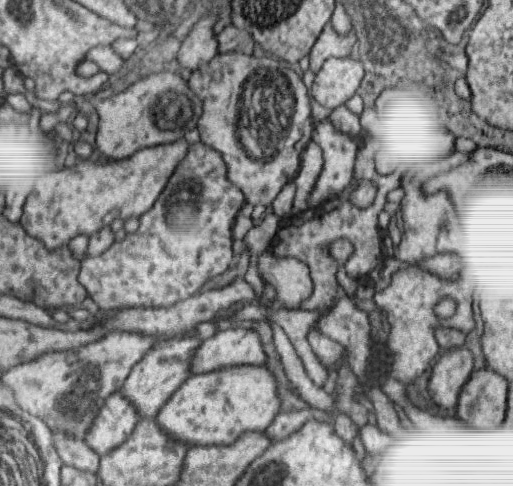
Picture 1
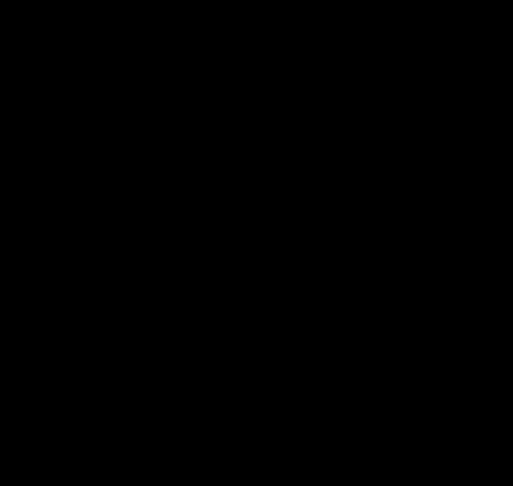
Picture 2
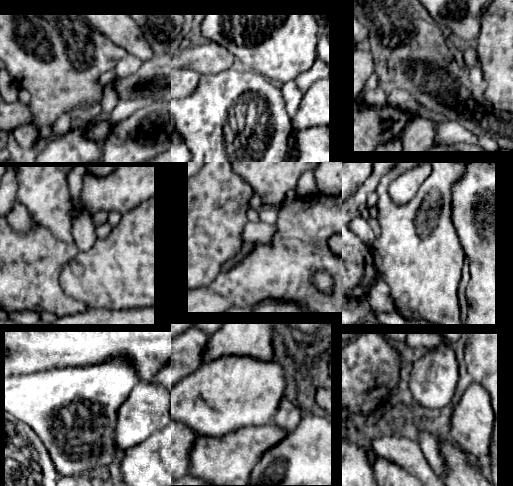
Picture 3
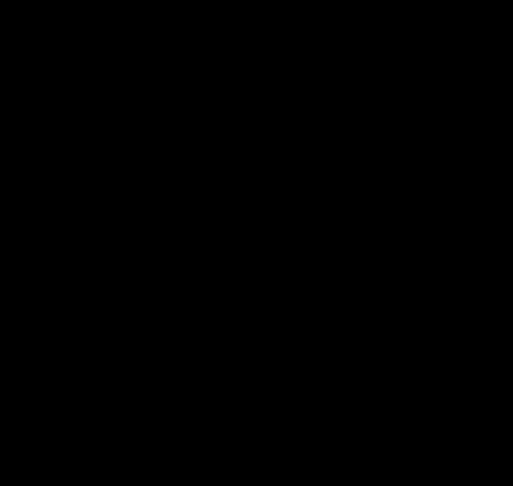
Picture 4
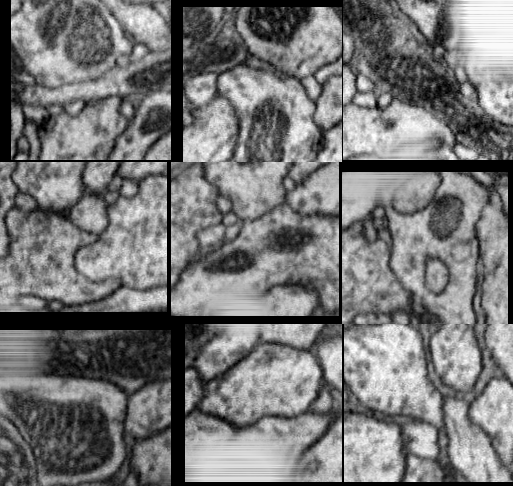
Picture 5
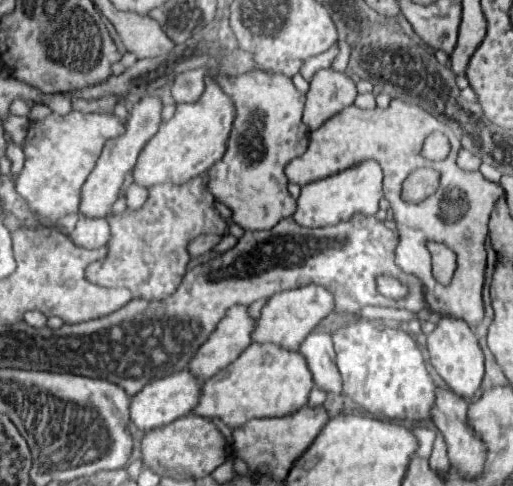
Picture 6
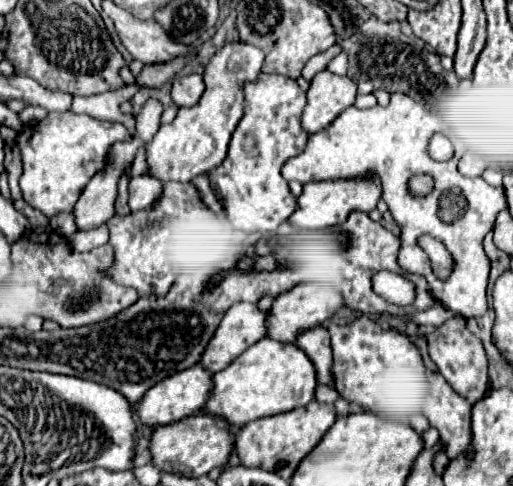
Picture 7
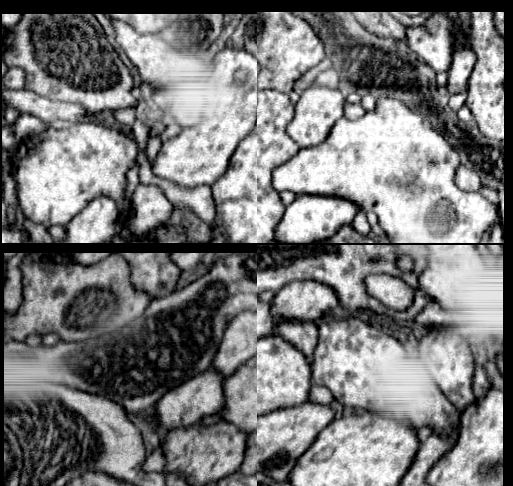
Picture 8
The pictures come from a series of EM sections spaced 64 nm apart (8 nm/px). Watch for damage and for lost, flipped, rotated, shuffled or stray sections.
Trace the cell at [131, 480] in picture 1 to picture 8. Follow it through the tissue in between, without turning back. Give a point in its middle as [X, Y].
[202, 454]

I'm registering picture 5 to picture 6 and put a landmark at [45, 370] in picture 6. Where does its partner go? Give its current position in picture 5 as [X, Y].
[45, 375]

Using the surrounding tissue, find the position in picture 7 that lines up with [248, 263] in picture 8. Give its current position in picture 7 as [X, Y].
[244, 254]

